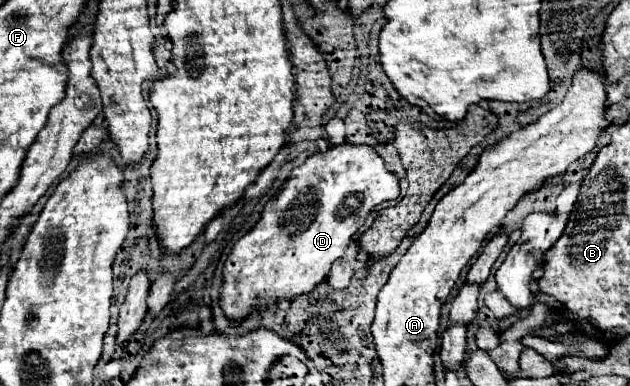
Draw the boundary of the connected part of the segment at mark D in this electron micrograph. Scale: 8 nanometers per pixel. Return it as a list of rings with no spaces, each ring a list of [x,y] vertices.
[[[341,144],[331,146],[323,154],[309,156],[305,164],[291,172],[291,178],[283,184],[277,194],[275,206],[265,206],[261,220],[233,246],[225,268],[219,304],[233,326],[241,324],[251,312],[265,310],[269,304],[279,300],[293,300],[301,294],[309,294],[317,284],[321,284],[335,260],[339,260],[349,246],[353,234],[365,224],[369,212],[387,200],[399,196],[399,180],[387,172],[383,158],[371,146]]]

